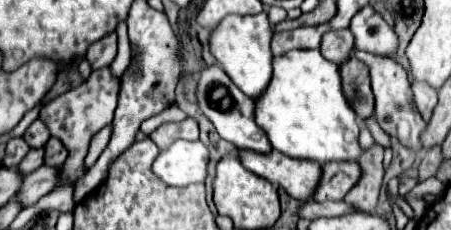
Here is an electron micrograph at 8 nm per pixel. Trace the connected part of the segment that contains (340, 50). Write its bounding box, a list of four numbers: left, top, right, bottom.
[321,31,355,65]

